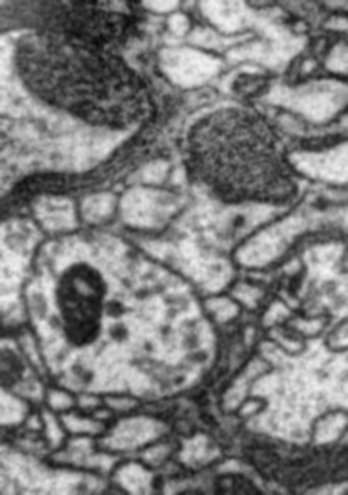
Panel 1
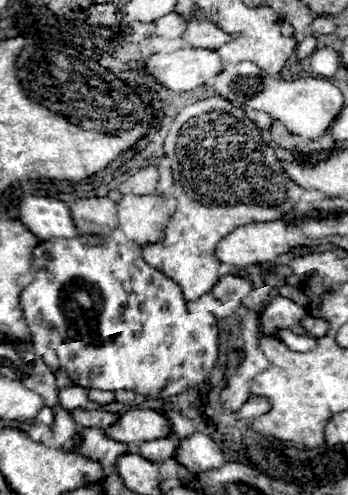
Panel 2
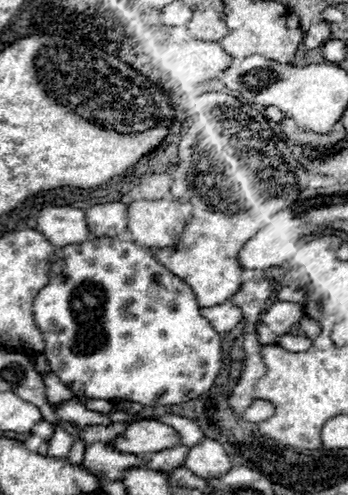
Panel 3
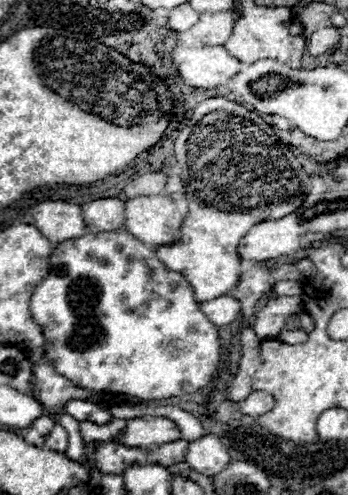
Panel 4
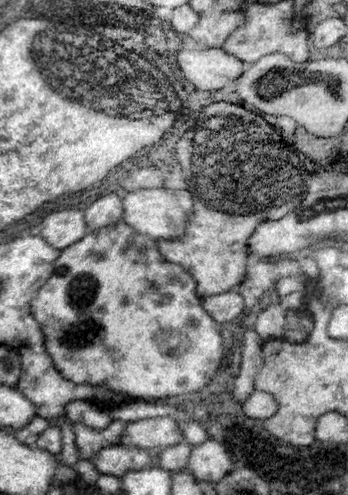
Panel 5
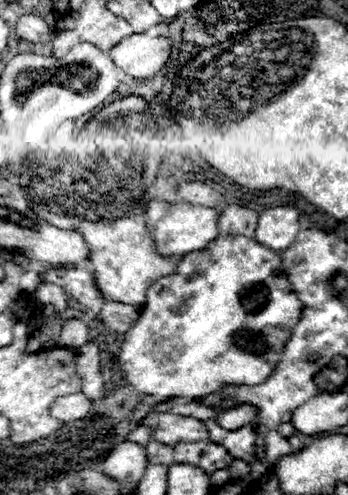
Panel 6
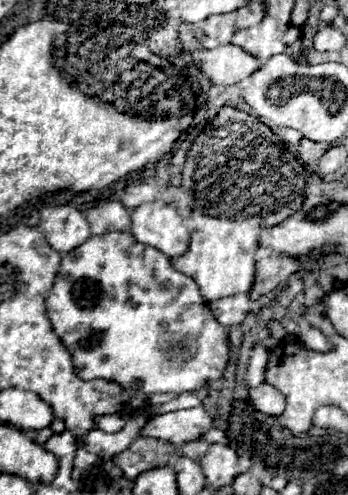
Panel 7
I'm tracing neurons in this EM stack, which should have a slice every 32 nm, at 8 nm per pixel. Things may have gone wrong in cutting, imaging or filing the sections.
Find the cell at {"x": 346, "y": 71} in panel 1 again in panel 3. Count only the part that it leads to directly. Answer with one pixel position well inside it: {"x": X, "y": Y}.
{"x": 334, "y": 51}

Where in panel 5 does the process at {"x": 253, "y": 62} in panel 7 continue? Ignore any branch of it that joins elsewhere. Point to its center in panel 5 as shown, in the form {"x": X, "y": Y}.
{"x": 210, "y": 70}

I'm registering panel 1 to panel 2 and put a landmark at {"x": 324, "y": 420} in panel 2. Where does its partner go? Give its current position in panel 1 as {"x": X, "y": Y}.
{"x": 313, "y": 419}

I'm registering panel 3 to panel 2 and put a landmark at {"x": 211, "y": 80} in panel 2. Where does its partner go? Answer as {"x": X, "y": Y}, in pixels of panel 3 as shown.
{"x": 214, "y": 74}

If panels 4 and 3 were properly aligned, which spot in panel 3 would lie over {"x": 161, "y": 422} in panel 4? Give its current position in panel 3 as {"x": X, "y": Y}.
{"x": 165, "y": 428}

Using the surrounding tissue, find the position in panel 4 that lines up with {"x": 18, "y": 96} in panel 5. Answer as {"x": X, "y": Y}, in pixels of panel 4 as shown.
{"x": 20, "y": 94}

